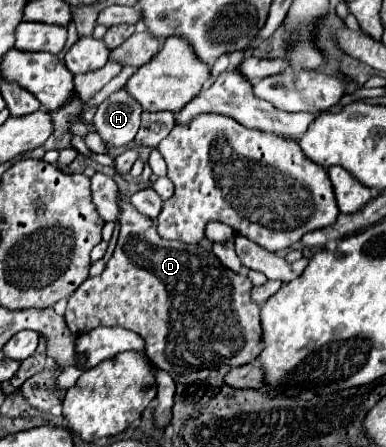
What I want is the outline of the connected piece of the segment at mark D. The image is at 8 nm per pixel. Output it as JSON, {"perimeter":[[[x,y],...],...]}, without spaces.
{"perimeter":[[[119,199],[119,217],[117,217],[119,225],[121,225],[121,231],[119,231],[119,241],[117,241],[117,247],[115,247],[115,253],[113,257],[109,259],[105,271],[99,275],[99,277],[89,277],[67,301],[67,311],[65,311],[65,321],[67,321],[67,327],[75,333],[75,335],[81,335],[85,333],[87,329],[95,329],[95,327],[109,327],[109,325],[117,325],[117,327],[123,327],[123,329],[129,329],[133,333],[137,333],[145,345],[147,345],[147,357],[153,365],[157,365],[157,369],[163,369],[163,371],[173,371],[173,373],[193,373],[193,369],[219,369],[219,367],[241,367],[245,363],[251,363],[257,359],[257,355],[261,353],[263,349],[263,329],[261,329],[261,317],[259,317],[259,305],[251,299],[251,289],[253,289],[253,283],[249,281],[249,277],[245,273],[235,273],[231,269],[227,269],[221,261],[217,261],[217,257],[207,251],[205,247],[201,247],[201,253],[199,253],[199,245],[185,245],[181,241],[169,241],[169,239],[163,239],[159,233],[157,233],[157,227],[155,223],[141,215],[129,201],[121,201]]]}

